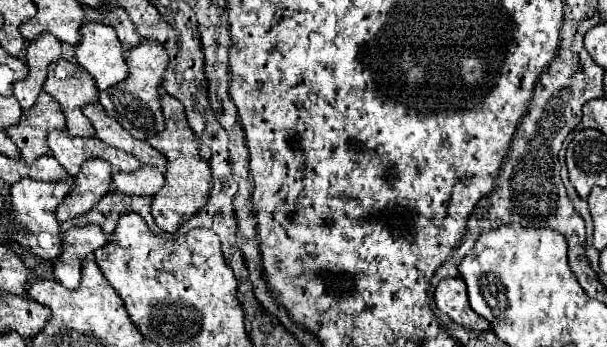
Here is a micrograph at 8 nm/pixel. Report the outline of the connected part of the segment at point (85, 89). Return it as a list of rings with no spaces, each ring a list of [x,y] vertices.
[[[60,58],[48,66],[44,90],[56,98],[66,118],[66,128],[74,136],[94,136],[90,120],[82,114],[82,104],[96,102],[98,90],[94,80],[80,66]]]

